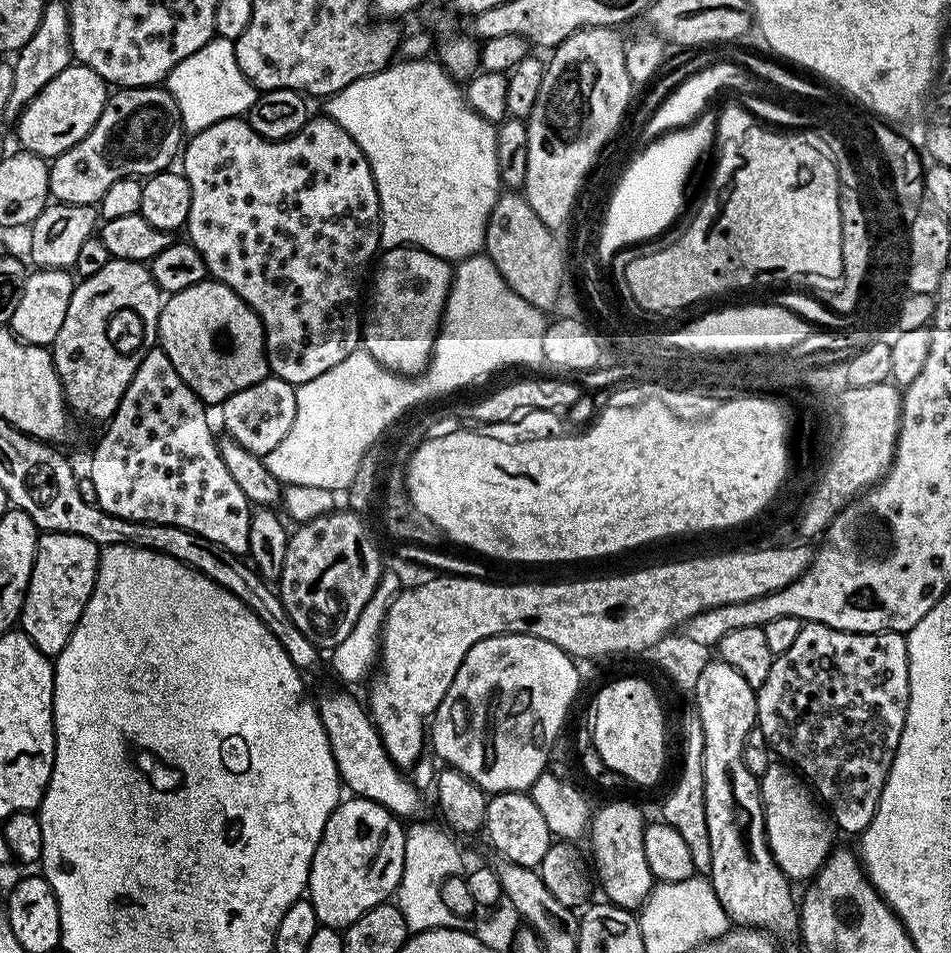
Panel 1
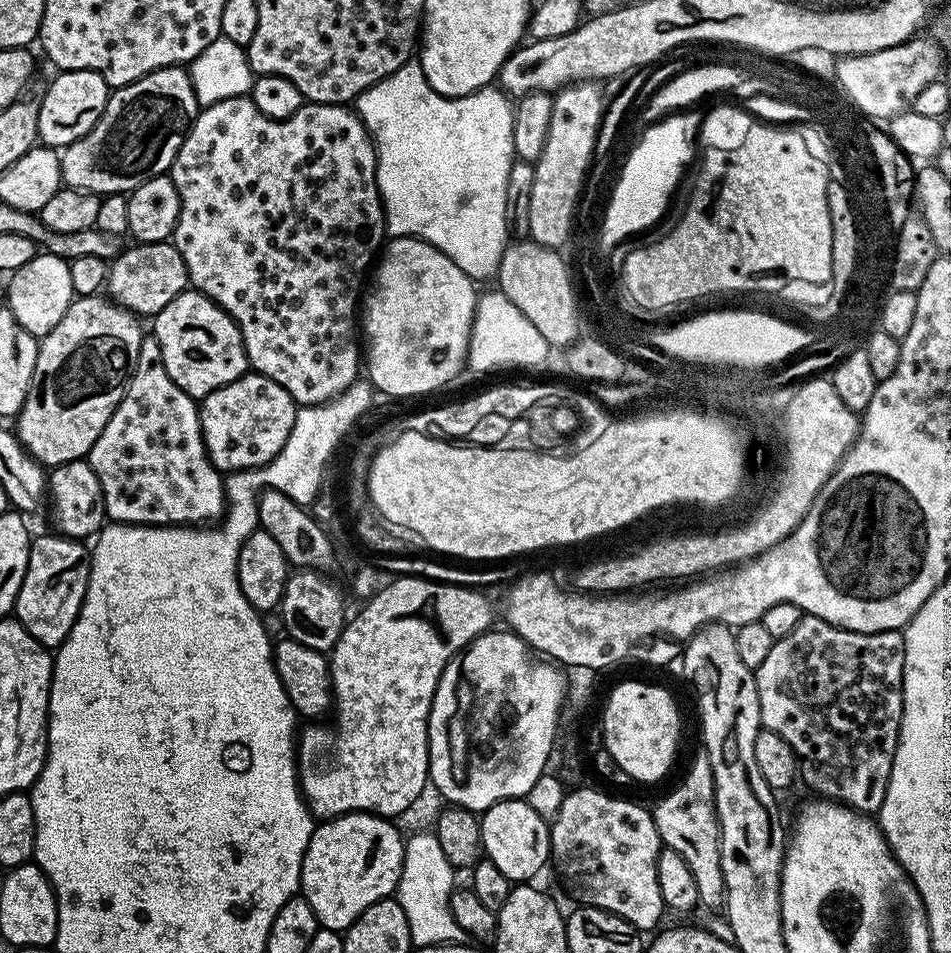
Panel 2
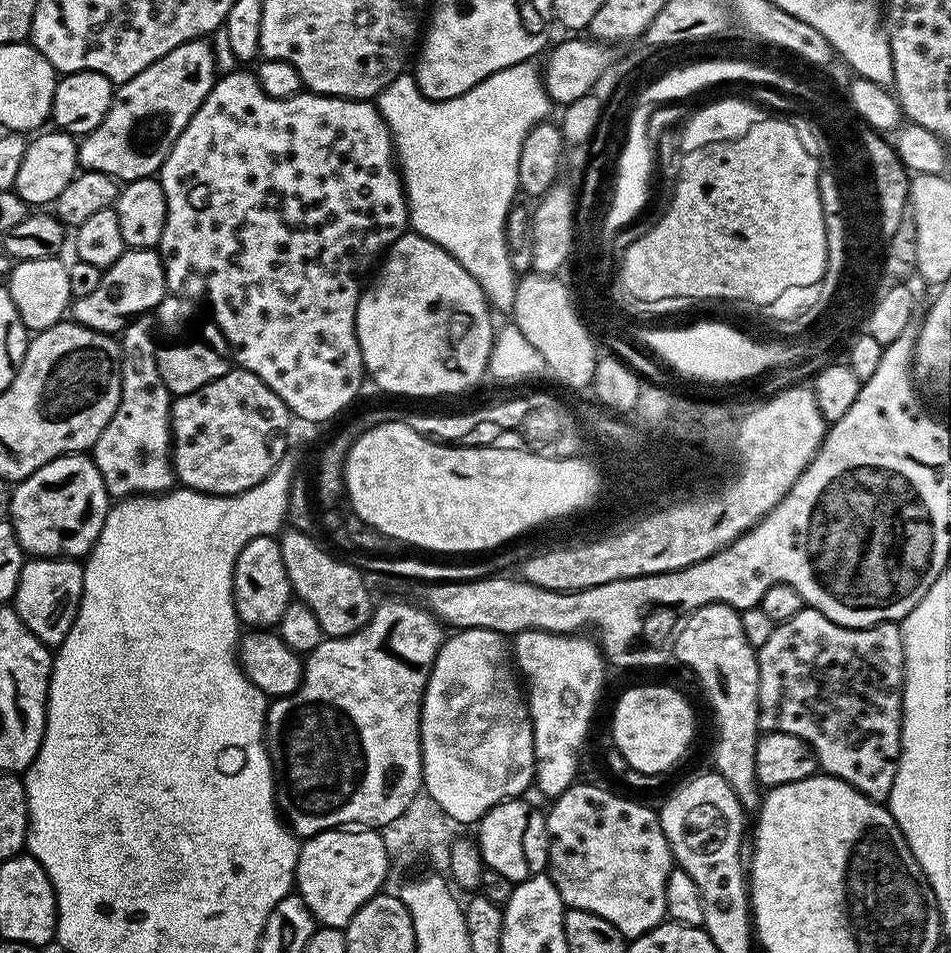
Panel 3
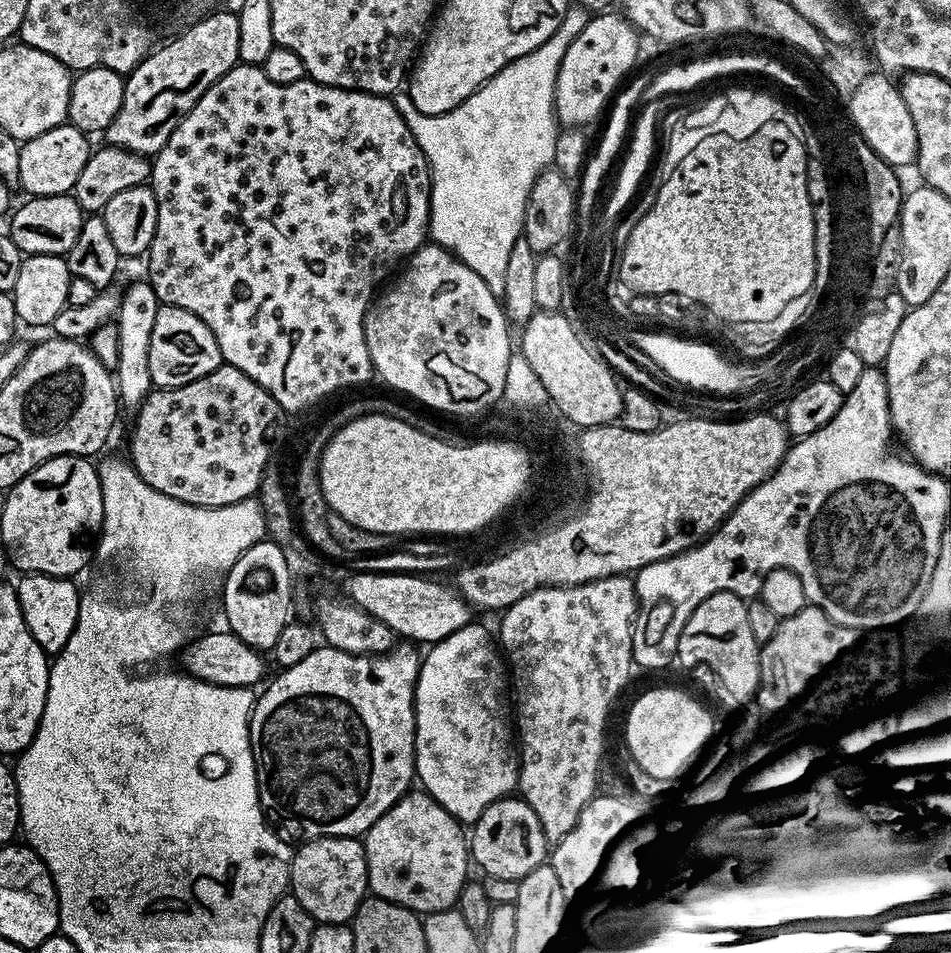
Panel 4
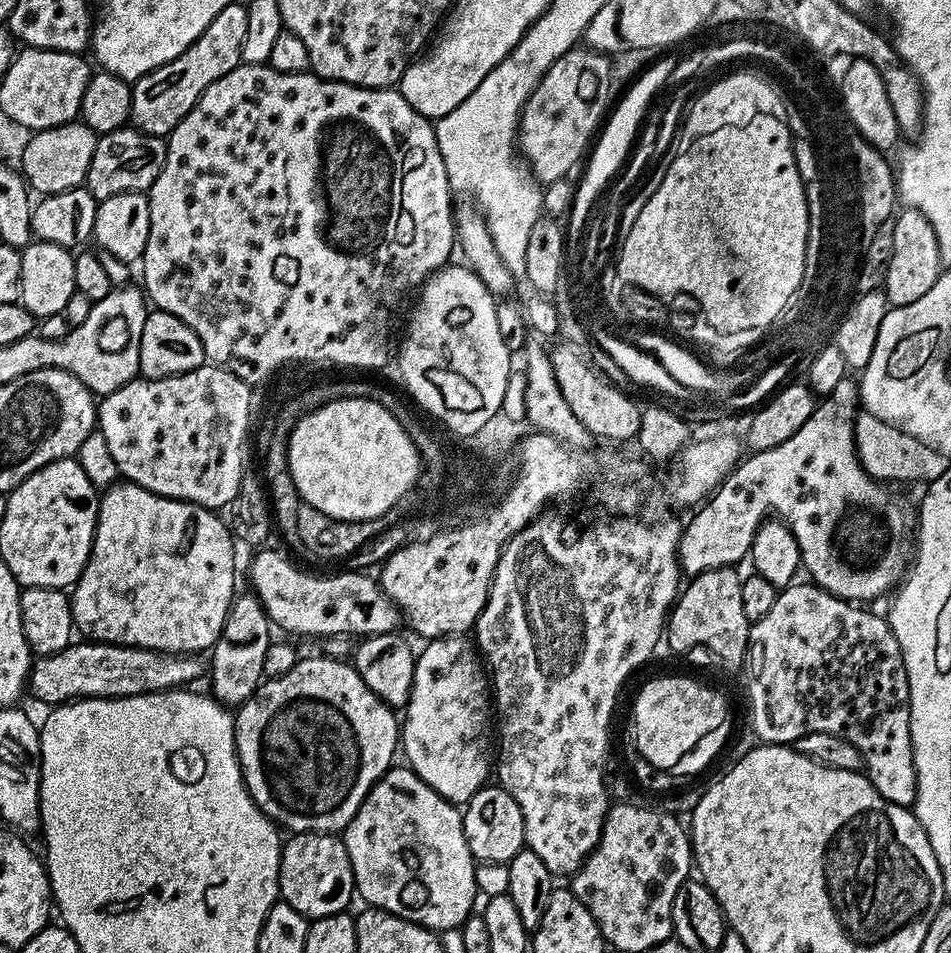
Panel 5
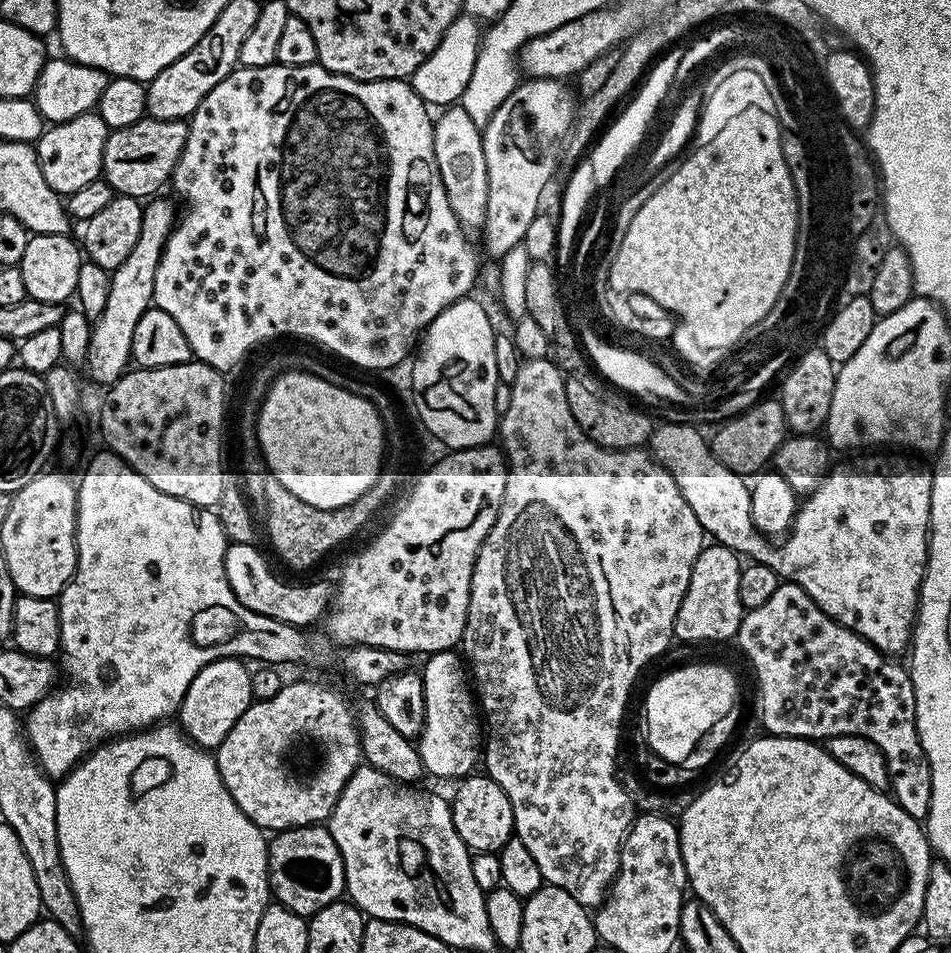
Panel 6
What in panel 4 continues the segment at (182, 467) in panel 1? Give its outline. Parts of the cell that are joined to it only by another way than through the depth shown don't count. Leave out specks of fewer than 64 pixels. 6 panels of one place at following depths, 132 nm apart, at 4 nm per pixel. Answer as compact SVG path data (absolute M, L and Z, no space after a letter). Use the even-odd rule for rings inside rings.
M140 278L122 292L119 309L114 317L118 330L118 362L114 369L114 379L118 400L131 410L139 409L154 385L150 378L150 334L154 330L154 318L158 318L160 300L154 294L147 279Z

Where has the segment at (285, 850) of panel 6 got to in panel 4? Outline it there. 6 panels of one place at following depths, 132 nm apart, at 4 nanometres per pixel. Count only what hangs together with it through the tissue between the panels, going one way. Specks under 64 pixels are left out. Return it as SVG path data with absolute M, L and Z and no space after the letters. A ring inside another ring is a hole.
M320 836L317 840L303 841L292 853L288 882L290 896L292 892L293 898L313 916L313 921L347 925L368 888L363 843L351 836Z

